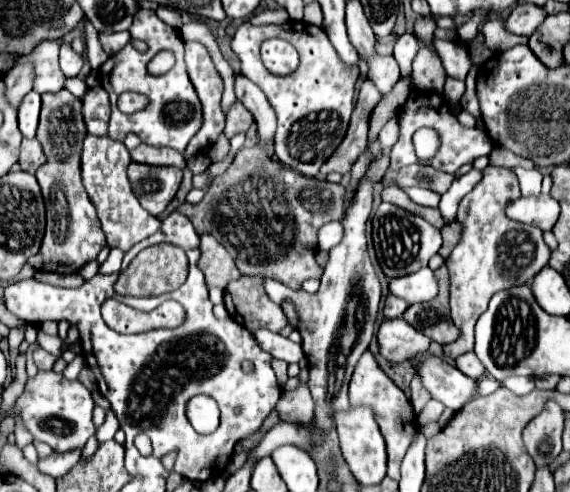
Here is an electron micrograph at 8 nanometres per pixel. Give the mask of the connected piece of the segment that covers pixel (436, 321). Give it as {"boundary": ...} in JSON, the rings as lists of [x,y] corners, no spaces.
{"boundary":[[[441,265],[435,271],[439,293],[435,299],[427,303],[415,303],[405,313],[403,319],[413,325],[417,331],[425,333],[429,339],[433,339],[439,345],[447,345],[455,339],[459,339],[461,331],[453,325],[449,317],[449,271],[445,265]]]}

